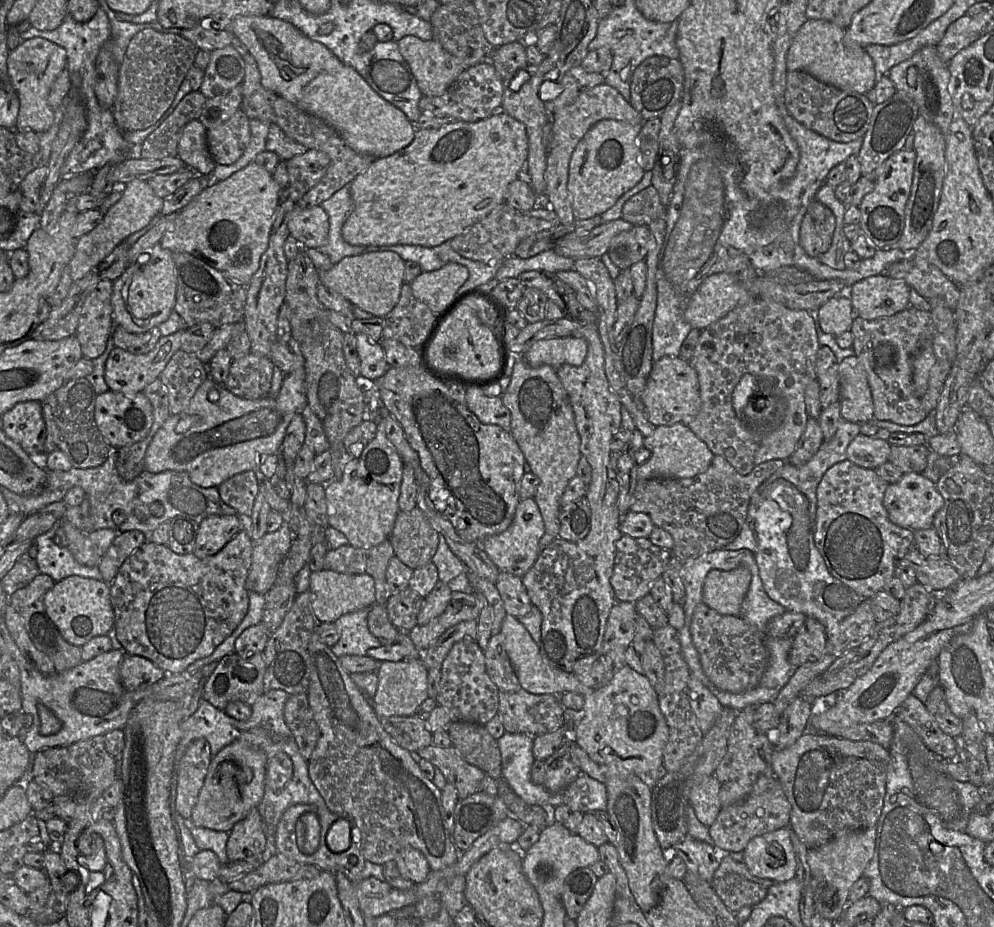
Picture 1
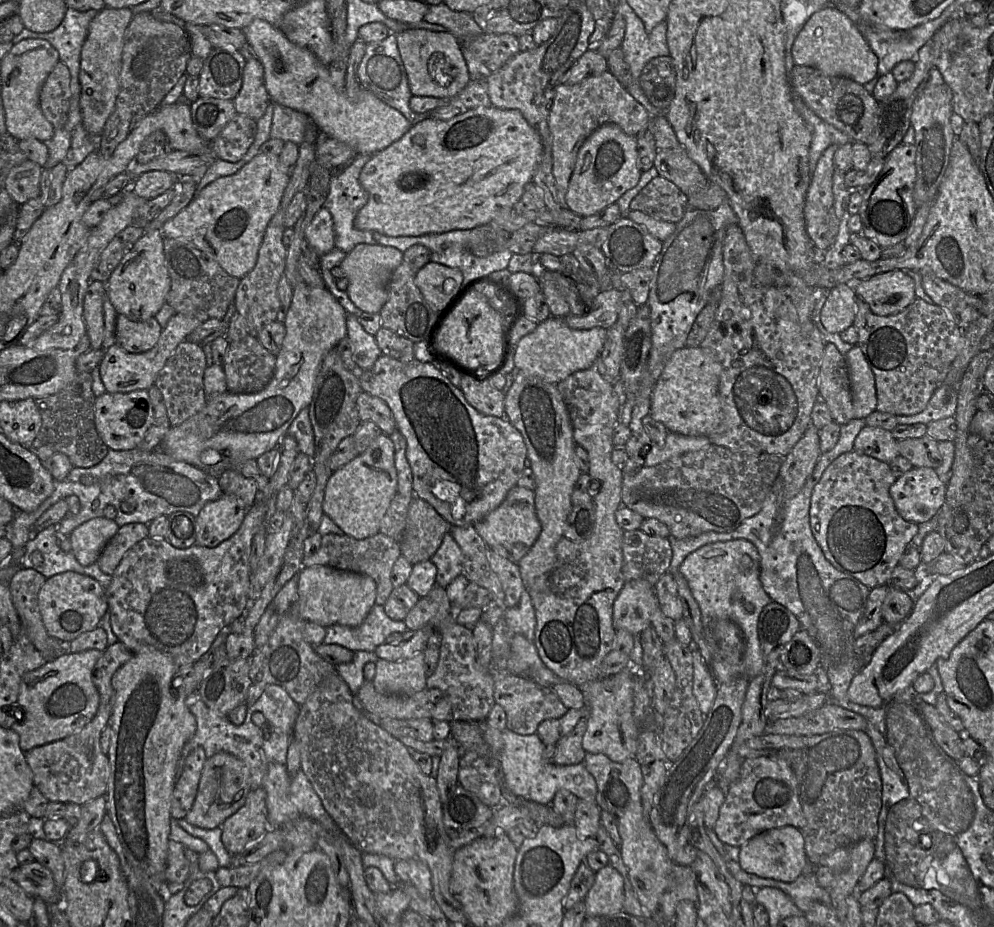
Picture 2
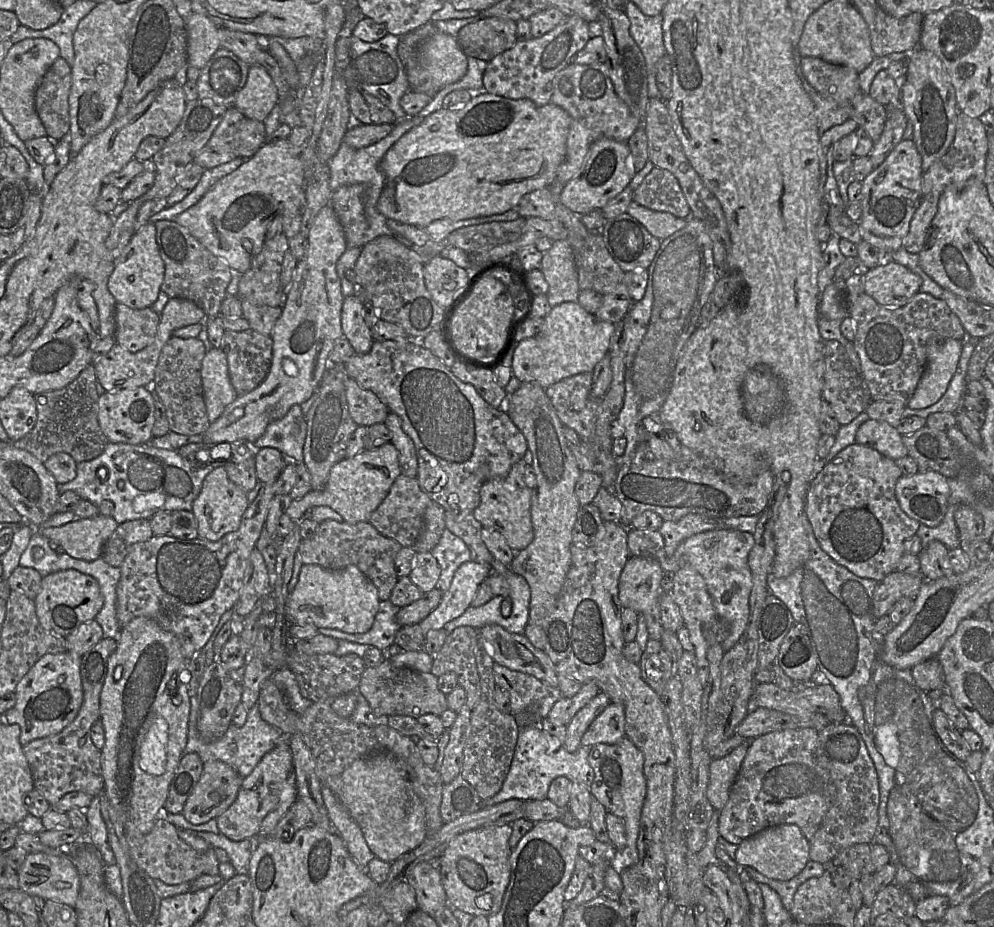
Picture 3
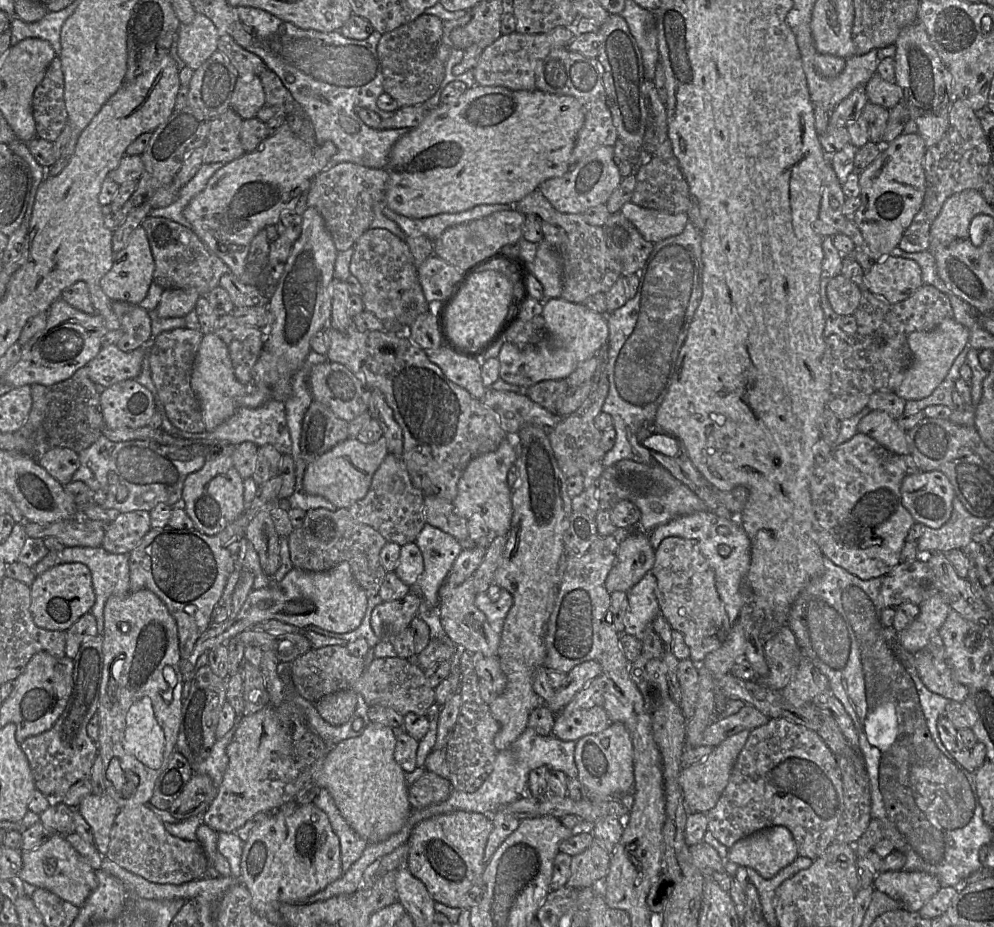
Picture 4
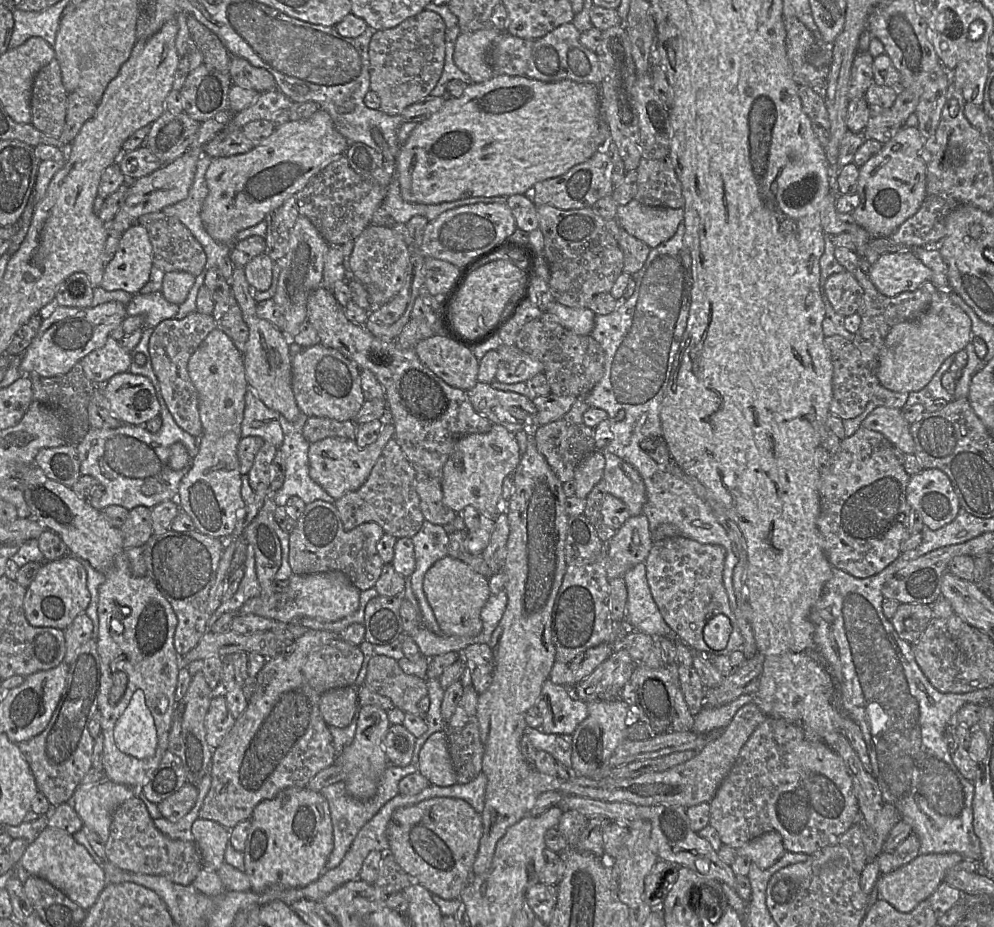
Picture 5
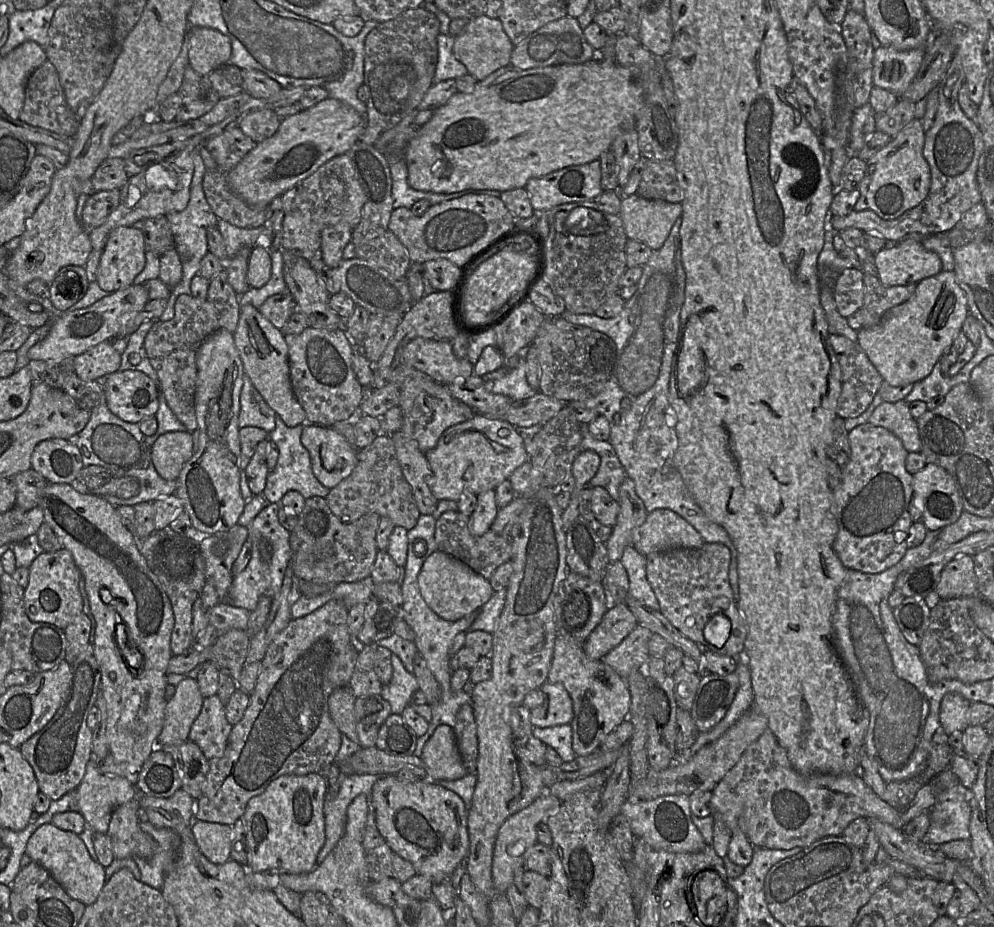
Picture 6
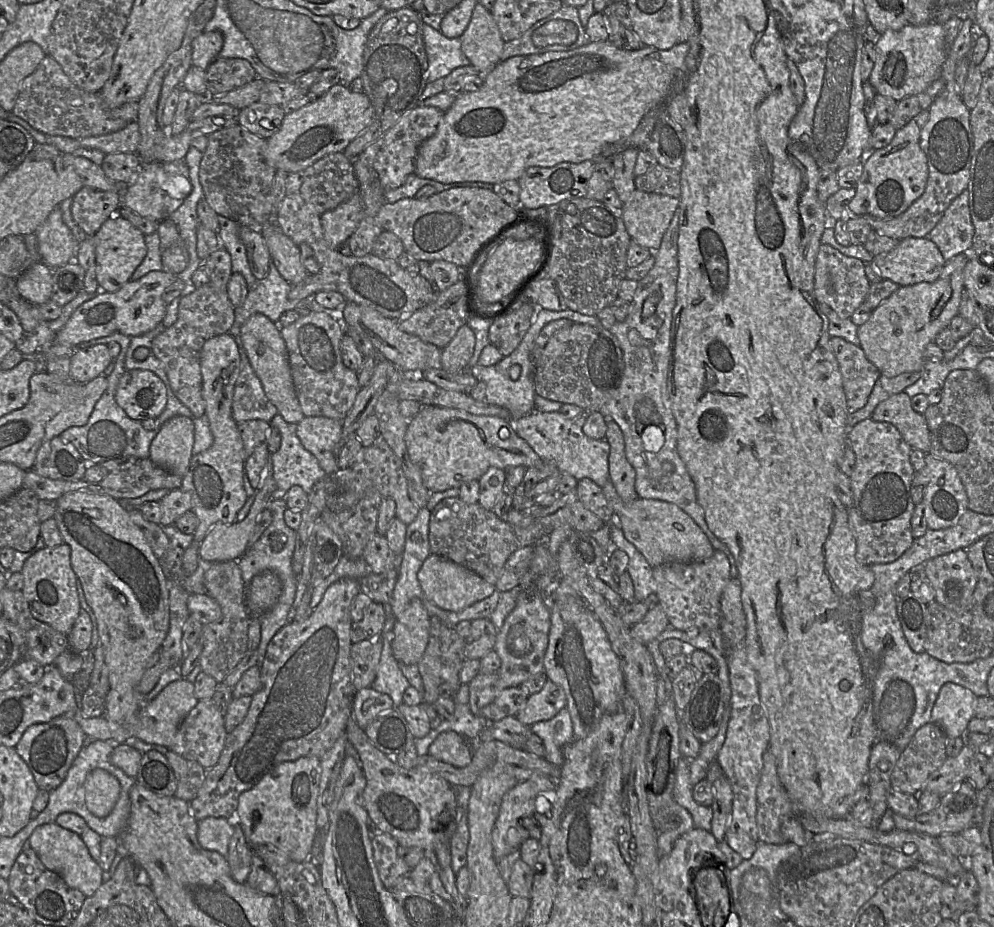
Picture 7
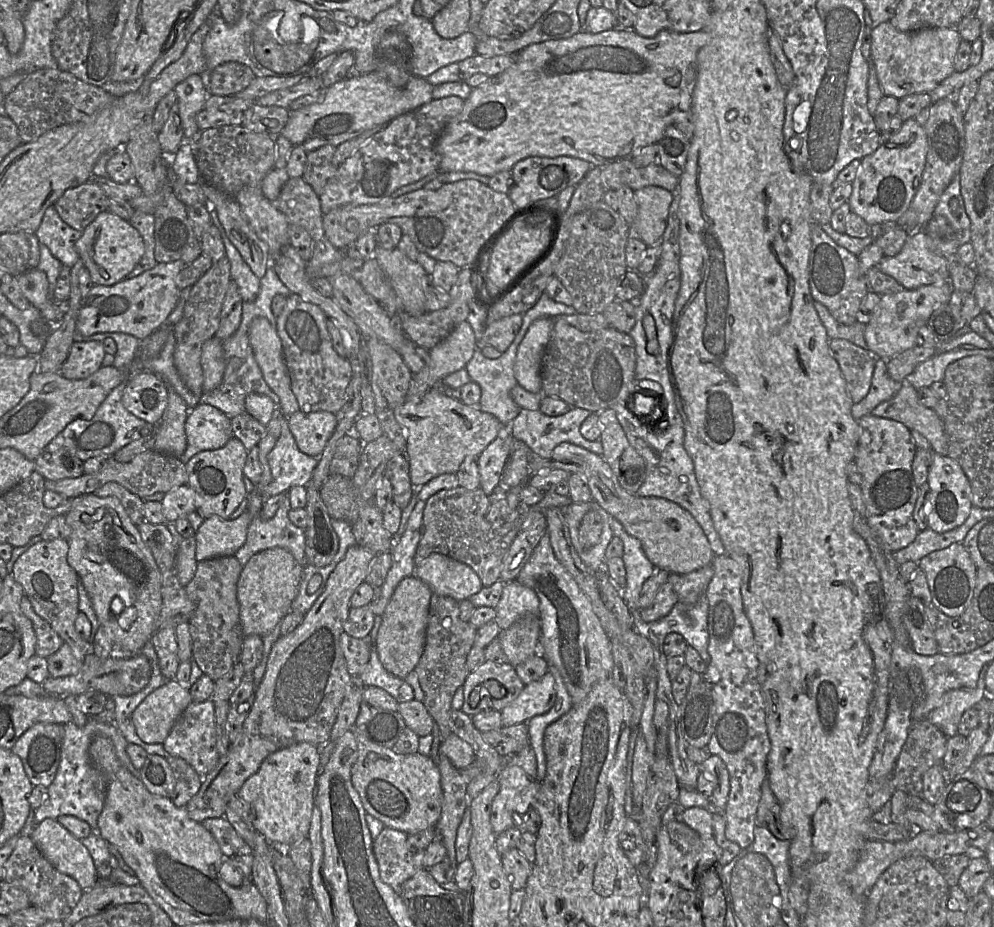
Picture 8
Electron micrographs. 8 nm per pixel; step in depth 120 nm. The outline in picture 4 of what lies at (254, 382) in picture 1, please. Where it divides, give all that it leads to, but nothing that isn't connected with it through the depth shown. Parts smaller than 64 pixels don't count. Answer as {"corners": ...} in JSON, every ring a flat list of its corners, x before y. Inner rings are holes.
{"corners":[[232,314,219,316,214,329,227,346,236,379,252,386,253,367,265,346,265,331,242,325]]}

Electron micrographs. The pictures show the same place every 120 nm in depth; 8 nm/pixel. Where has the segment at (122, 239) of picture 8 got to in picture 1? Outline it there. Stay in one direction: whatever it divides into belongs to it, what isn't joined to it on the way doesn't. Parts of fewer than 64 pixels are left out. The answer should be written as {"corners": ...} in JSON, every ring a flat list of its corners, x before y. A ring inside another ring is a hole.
{"corners":[[158,243,140,254,136,262,128,264,123,274,113,282,111,305,114,326,120,326,130,333,143,333,158,327,169,318,176,302,176,275,172,254]]}

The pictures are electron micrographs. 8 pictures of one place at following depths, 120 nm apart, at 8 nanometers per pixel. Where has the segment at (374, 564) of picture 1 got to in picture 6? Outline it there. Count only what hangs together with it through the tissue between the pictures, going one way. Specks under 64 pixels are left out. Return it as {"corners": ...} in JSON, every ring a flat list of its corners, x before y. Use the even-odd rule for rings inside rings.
{"corners":[[325,498,306,499,297,525,290,534,290,566,294,575,318,584,356,582,371,576,379,551,376,533,380,517,377,513,368,513,354,522,344,523,334,515]]}

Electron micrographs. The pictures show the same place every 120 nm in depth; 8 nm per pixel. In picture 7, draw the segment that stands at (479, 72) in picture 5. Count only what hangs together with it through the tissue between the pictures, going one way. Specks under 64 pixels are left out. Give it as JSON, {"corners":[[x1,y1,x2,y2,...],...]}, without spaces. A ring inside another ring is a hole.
{"corners":[[479,1,460,40,463,53,482,76,502,61,505,41,493,15]]}

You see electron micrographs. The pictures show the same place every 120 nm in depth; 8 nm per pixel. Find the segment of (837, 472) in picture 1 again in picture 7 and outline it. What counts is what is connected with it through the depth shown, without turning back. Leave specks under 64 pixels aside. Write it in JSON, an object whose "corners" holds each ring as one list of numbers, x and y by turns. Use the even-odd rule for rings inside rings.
{"corners":[[872,418,849,429,848,445,856,458,849,476,853,501,847,507,848,525,856,542,856,558,867,566,891,563,914,542,911,518,915,505,911,487,916,471,910,461,913,448,893,424]]}

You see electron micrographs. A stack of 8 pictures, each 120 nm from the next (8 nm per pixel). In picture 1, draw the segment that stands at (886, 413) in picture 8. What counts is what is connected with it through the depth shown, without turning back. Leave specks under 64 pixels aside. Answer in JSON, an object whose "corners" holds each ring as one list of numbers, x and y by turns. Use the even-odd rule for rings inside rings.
{"corners":[[862,433,850,442,846,451,848,460,870,469,875,469,888,461,890,453,891,445,887,440,869,437]]}

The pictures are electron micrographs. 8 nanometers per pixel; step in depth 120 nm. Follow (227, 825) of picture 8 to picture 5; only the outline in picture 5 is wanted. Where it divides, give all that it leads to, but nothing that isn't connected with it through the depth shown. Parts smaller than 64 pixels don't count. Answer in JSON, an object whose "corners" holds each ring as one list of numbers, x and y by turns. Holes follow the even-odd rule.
{"corners":[[198,818,191,828,194,843,201,858,202,868,217,871,224,861,224,854,230,839,230,830,217,822]]}

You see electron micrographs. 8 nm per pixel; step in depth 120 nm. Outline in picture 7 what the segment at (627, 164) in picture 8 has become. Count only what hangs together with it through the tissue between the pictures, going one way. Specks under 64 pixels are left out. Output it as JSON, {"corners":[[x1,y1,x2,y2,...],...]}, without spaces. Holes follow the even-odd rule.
{"corners":[[657,164,643,175,634,178,637,190,669,195,679,198,681,195,680,171]]}

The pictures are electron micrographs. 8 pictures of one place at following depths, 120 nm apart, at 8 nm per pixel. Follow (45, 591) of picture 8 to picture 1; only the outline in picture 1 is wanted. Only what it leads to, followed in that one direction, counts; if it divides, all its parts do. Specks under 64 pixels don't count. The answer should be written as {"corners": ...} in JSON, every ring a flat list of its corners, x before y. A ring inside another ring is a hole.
{"corners":[[77,575,58,582,44,596,48,617,63,638,76,646,83,646,96,636,106,635,114,626,115,615,110,597,110,585,104,581]]}

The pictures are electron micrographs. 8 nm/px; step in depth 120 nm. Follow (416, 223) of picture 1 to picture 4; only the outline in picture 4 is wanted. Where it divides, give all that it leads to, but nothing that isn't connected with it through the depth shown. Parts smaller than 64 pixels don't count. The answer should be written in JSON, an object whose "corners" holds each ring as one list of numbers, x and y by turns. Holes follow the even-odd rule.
{"corners":[[474,86,455,102,429,110,422,122,392,146,386,171,385,203,394,212,410,218,441,213,459,213,478,205,515,205,546,180,562,177,572,167,572,152,585,121,580,102,566,95]]}

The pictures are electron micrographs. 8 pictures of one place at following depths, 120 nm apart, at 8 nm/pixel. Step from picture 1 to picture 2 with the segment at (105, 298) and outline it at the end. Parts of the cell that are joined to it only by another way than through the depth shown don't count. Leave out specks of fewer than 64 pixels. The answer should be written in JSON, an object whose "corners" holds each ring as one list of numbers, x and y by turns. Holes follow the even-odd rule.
{"corners":[[91,281,84,298,84,321,91,349,101,349,104,338,103,302,107,283]]}

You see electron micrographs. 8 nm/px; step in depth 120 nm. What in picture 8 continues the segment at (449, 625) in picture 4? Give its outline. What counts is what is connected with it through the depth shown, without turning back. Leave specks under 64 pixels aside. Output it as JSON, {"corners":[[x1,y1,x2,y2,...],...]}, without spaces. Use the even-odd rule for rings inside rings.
{"corners":[[433,553,415,568,415,575,430,586,433,593,458,602,477,594,483,585,468,565,449,556]]}

